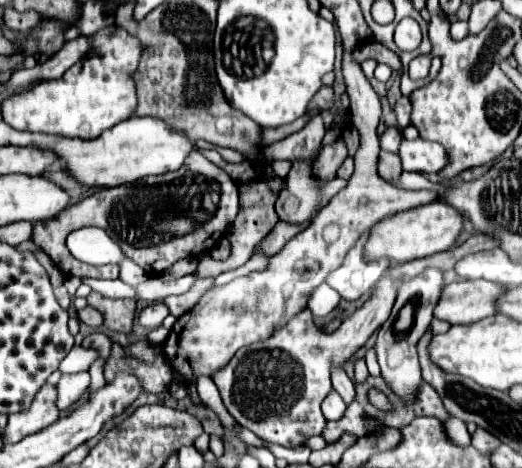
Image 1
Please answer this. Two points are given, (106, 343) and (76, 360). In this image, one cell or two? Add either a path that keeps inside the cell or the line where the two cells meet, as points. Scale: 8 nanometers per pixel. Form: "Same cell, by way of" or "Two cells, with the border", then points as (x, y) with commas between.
Two cells, with the border (82, 345), (85, 347), (97, 348), (102, 358)

